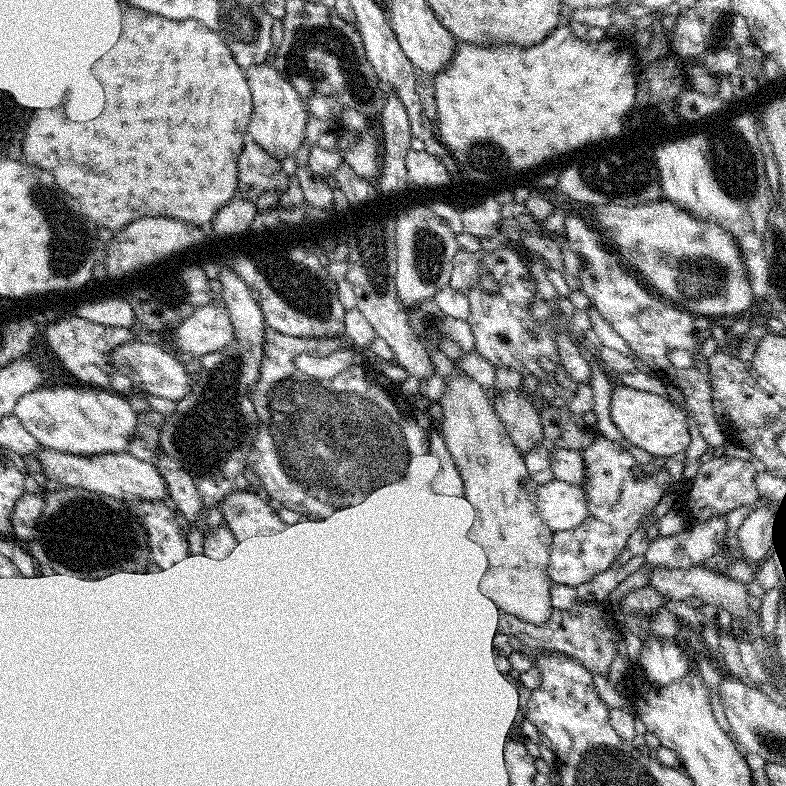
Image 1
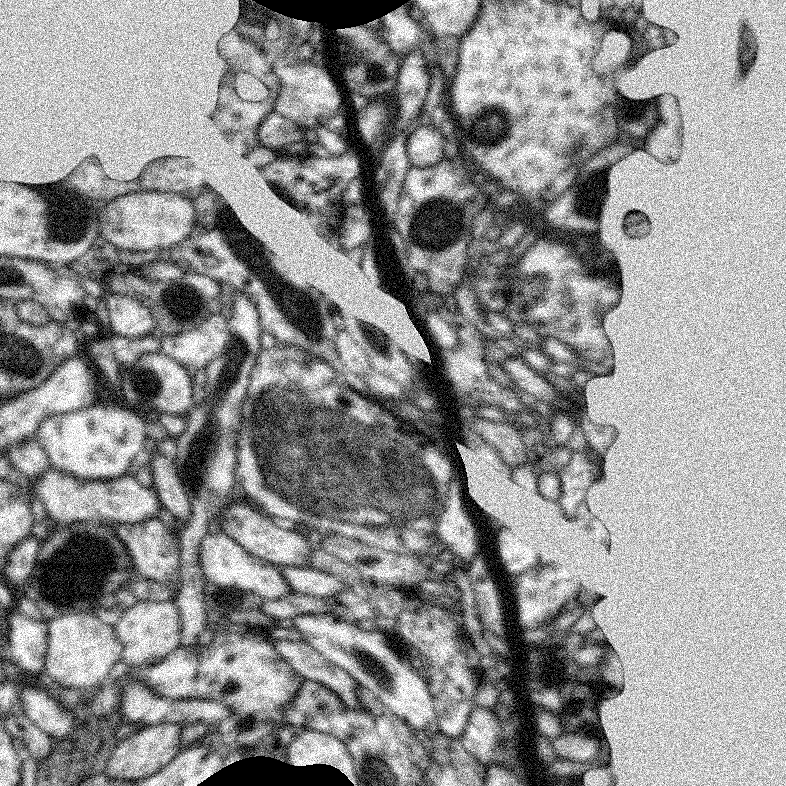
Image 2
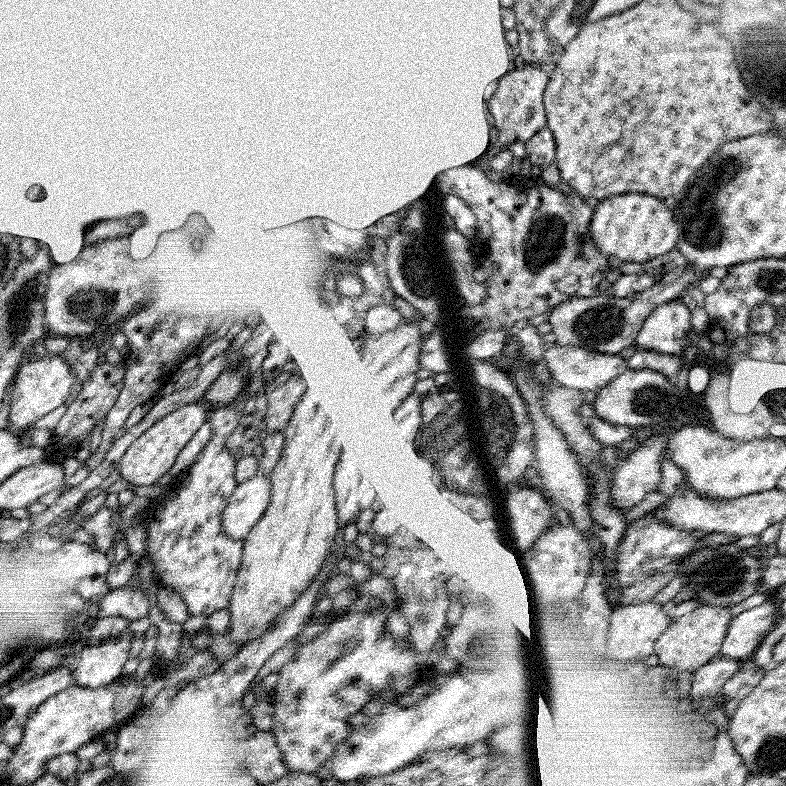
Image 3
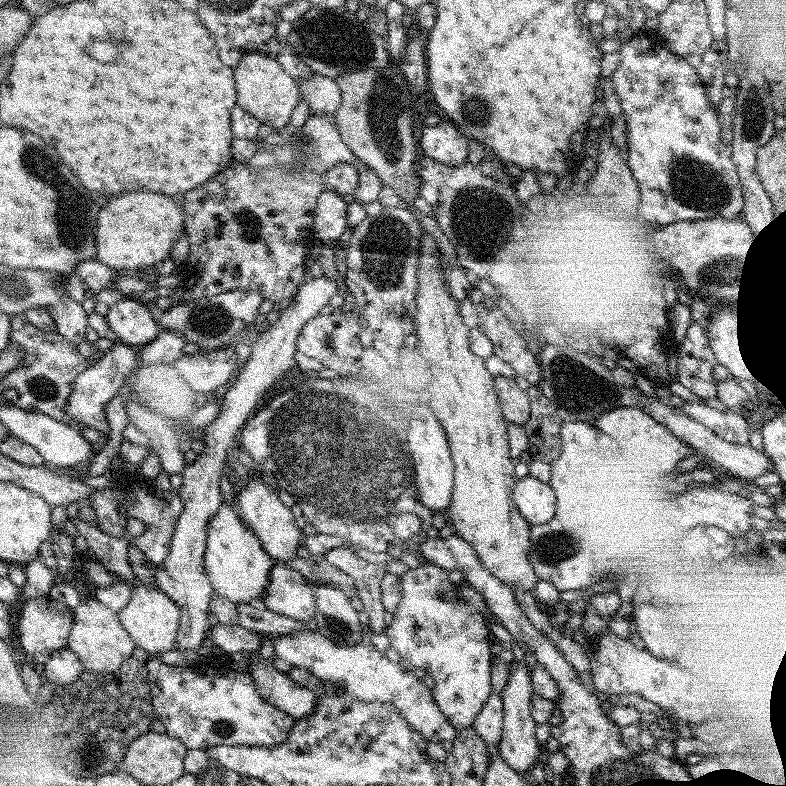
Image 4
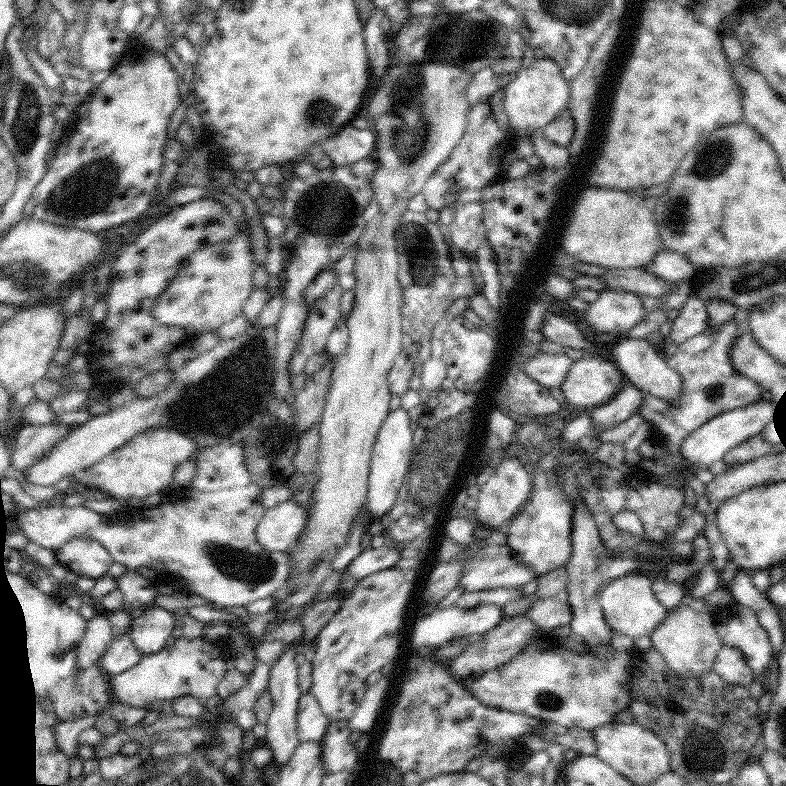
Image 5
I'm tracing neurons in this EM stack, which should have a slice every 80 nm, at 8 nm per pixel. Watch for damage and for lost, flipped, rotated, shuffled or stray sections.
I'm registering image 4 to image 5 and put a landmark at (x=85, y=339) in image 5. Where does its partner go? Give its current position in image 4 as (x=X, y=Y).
(x=679, y=331)

